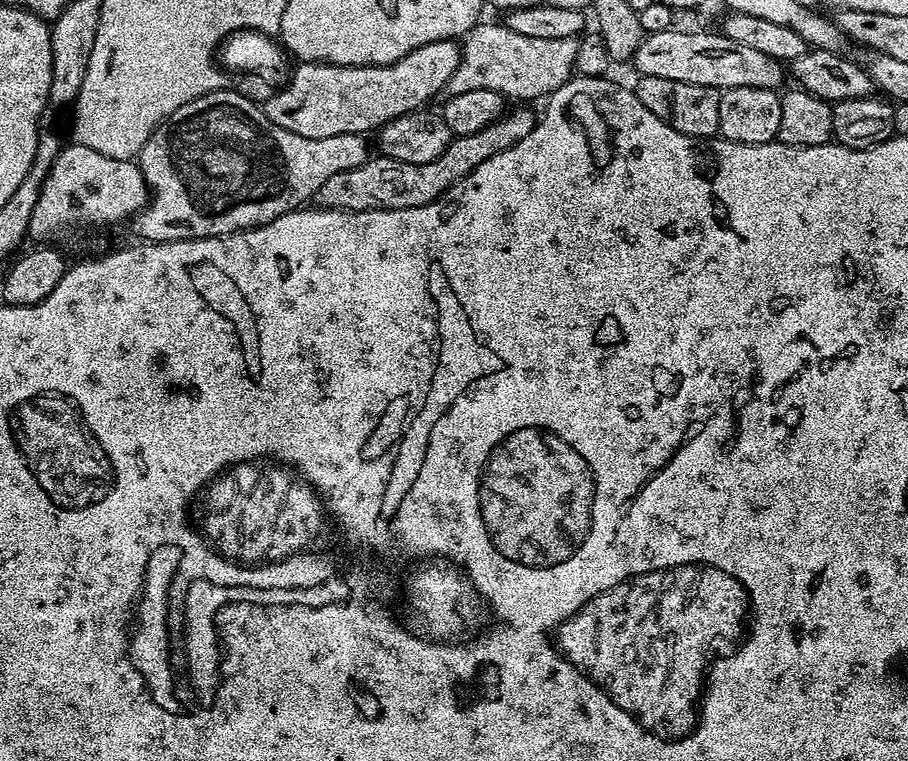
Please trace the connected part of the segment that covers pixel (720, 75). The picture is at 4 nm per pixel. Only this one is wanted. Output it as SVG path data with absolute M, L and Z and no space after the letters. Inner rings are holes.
M673 26L664 32L650 32L638 46L634 57L637 73L640 76L654 78L674 78L674 82L694 82L694 86L710 86L725 89L738 86L754 86L755 88L779 89L779 84L786 80L786 68L781 61L770 58L766 54L753 50L750 46L738 46L730 38L726 38L719 31L716 32L679 32L679 27Z

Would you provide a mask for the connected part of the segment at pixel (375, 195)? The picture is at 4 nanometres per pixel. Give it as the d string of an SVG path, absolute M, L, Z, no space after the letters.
M516 106L510 114L499 116L494 122L482 126L478 134L457 136L446 146L446 150L434 162L425 164L407 164L398 162L380 154L370 158L362 166L354 170L342 170L342 174L333 174L325 184L318 186L314 200L322 208L341 208L347 212L365 212L366 210L406 210L414 206L426 206L451 193L452 188L470 174L470 170L478 170L486 158L494 158L494 154L502 154L502 150L510 150L530 130L534 130L538 116L528 106Z

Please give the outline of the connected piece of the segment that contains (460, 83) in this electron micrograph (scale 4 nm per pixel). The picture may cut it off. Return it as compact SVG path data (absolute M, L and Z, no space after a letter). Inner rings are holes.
M481 22L475 28L471 28L468 35L463 37L458 70L454 70L454 74L450 74L450 82L446 89L447 95L457 96L458 94L466 94L469 90L494 90L498 94L502 94L509 101L516 100L512 102L532 102L528 100L536 100L539 96L547 98L552 95L554 90L558 90L565 82L572 79L576 67L575 56L578 54L579 46L580 40L575 36L570 38L525 38L522 34L514 34L514 30L510 30L502 22L496 22L496 24Z

